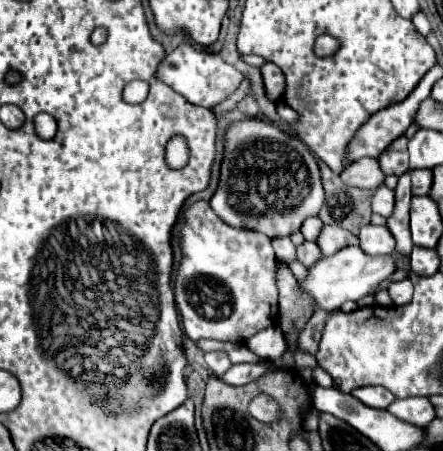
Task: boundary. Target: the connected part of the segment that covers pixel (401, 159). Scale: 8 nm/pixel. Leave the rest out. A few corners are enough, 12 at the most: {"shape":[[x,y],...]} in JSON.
{"shape":[[395,139],[379,157],[385,175],[409,171],[407,139]]}

